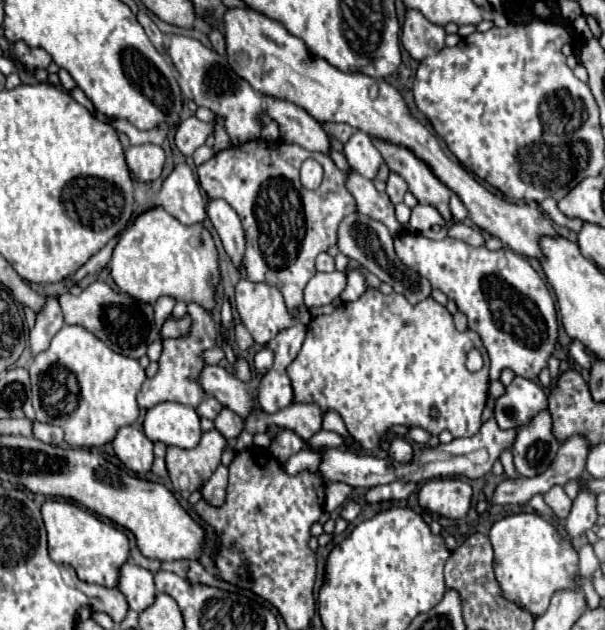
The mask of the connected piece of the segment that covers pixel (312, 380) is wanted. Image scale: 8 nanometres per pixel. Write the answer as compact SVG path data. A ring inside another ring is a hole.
M367 289L357 301L343 303L331 315L319 315L309 323L307 339L287 373L293 383L295 403L317 403L323 411L335 409L341 413L351 439L363 451L373 451L395 425L421 427L431 435L445 429L455 437L475 435L487 399L489 357L481 337L471 329L457 331L447 307L431 297L411 305L399 293L383 295L379 289ZM471 349L483 355L483 369L477 373L469 373L465 367ZM433 409L437 409L437 417L431 417Z

